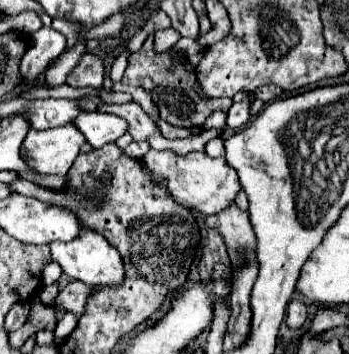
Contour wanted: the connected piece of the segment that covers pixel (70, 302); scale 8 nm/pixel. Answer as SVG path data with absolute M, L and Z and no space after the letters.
M69 281L63 291L57 297L57 305L71 311L75 317L81 317L85 313L85 305L89 295L95 291L95 287L87 287L79 281Z

